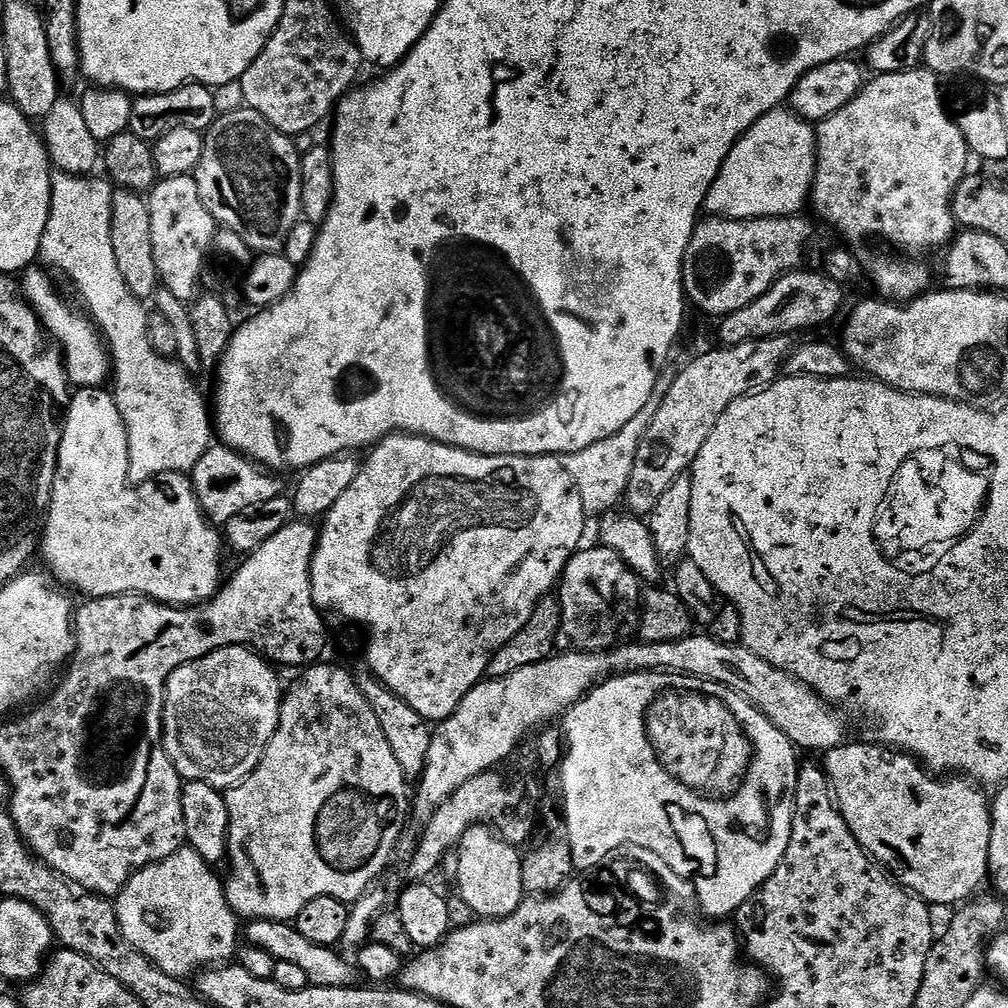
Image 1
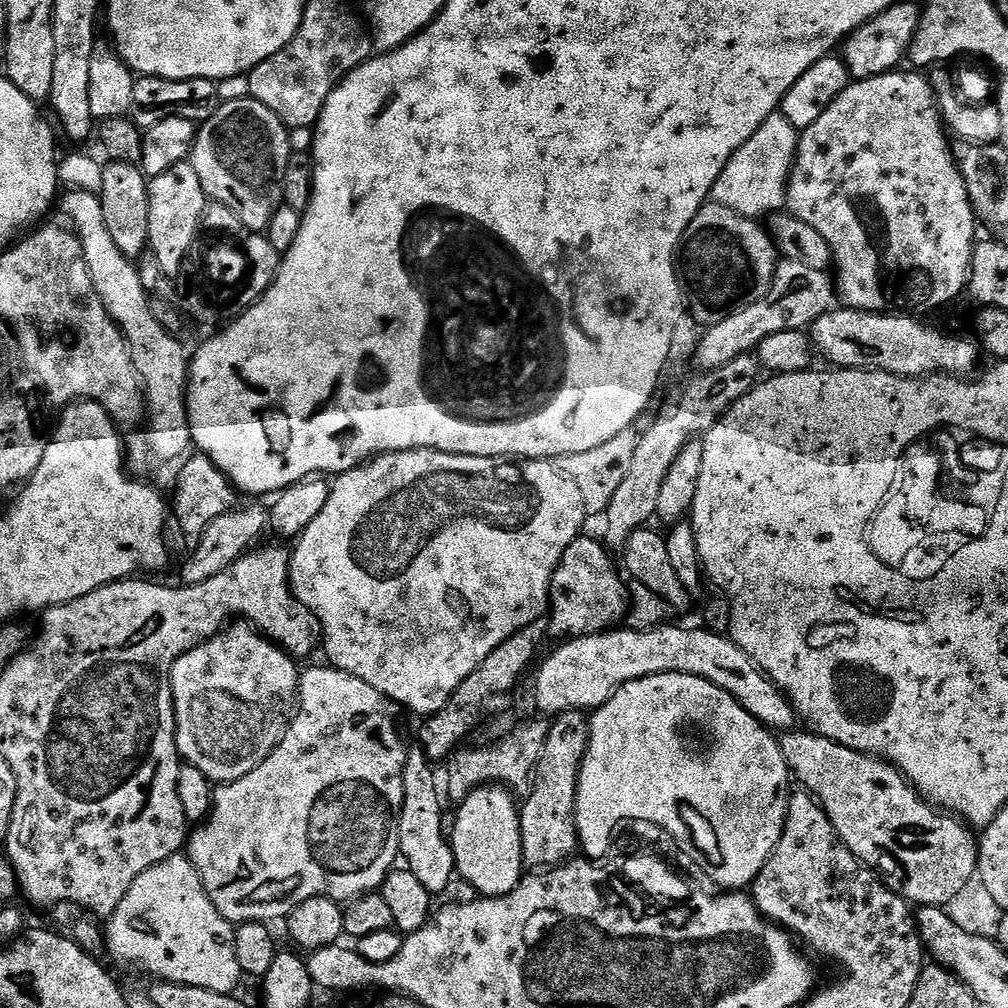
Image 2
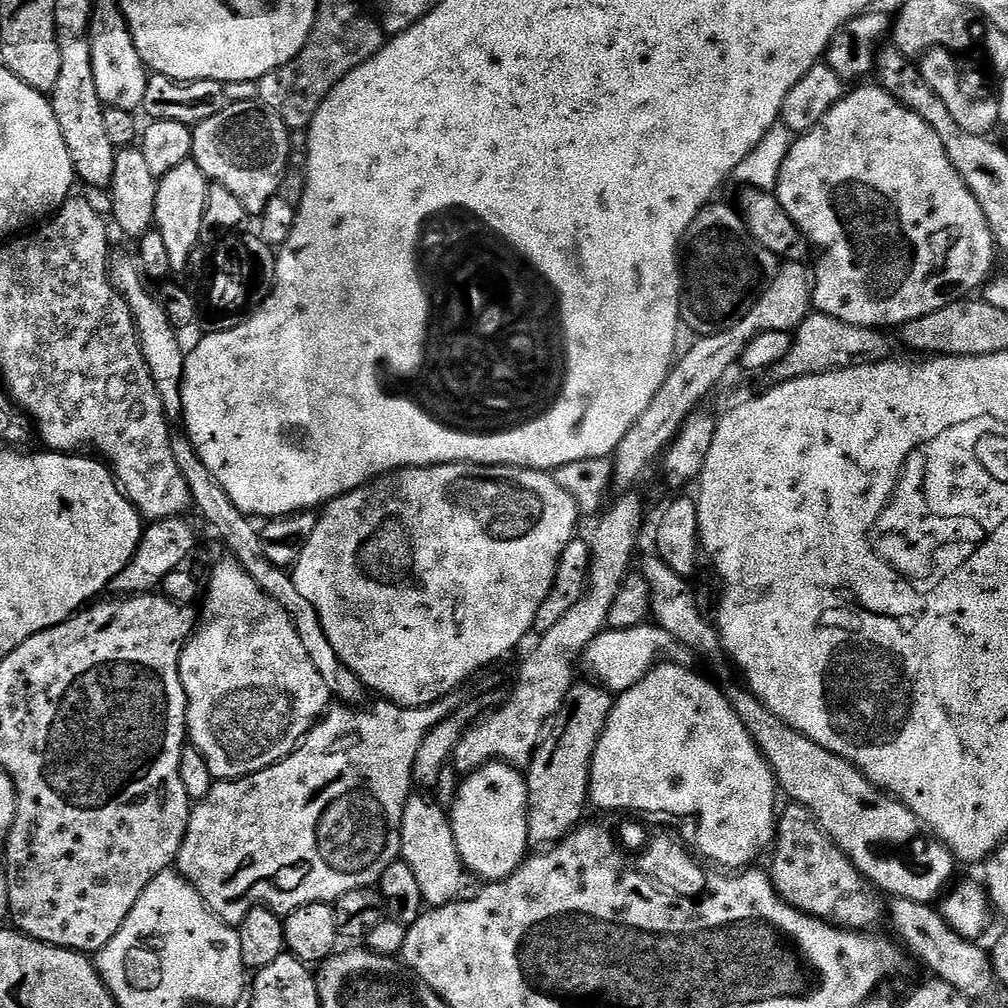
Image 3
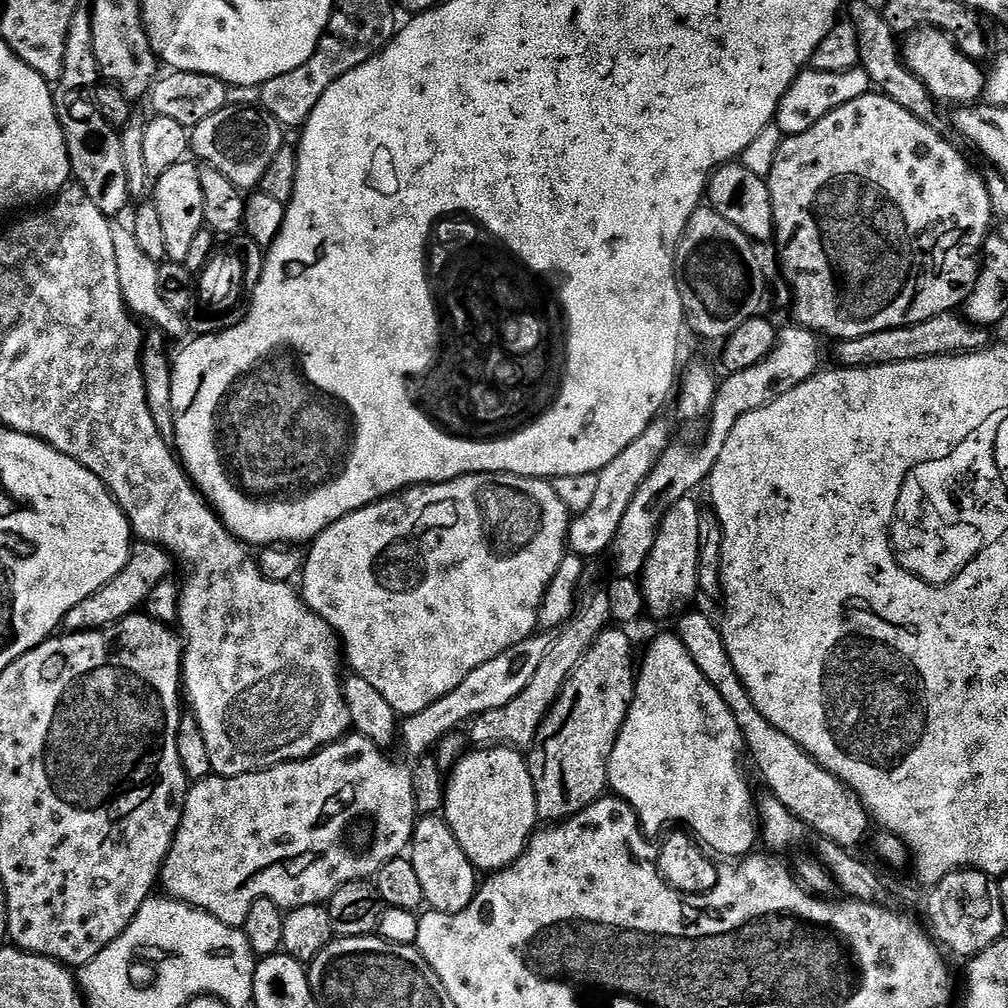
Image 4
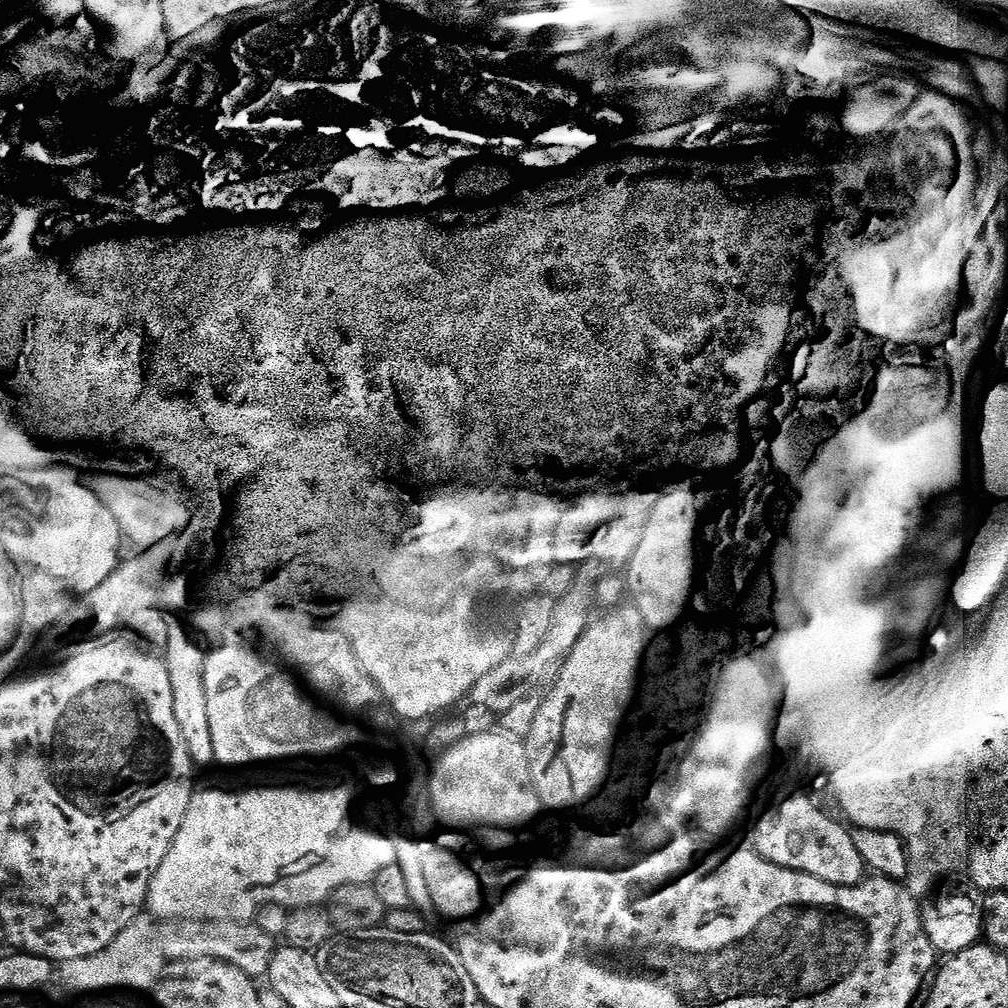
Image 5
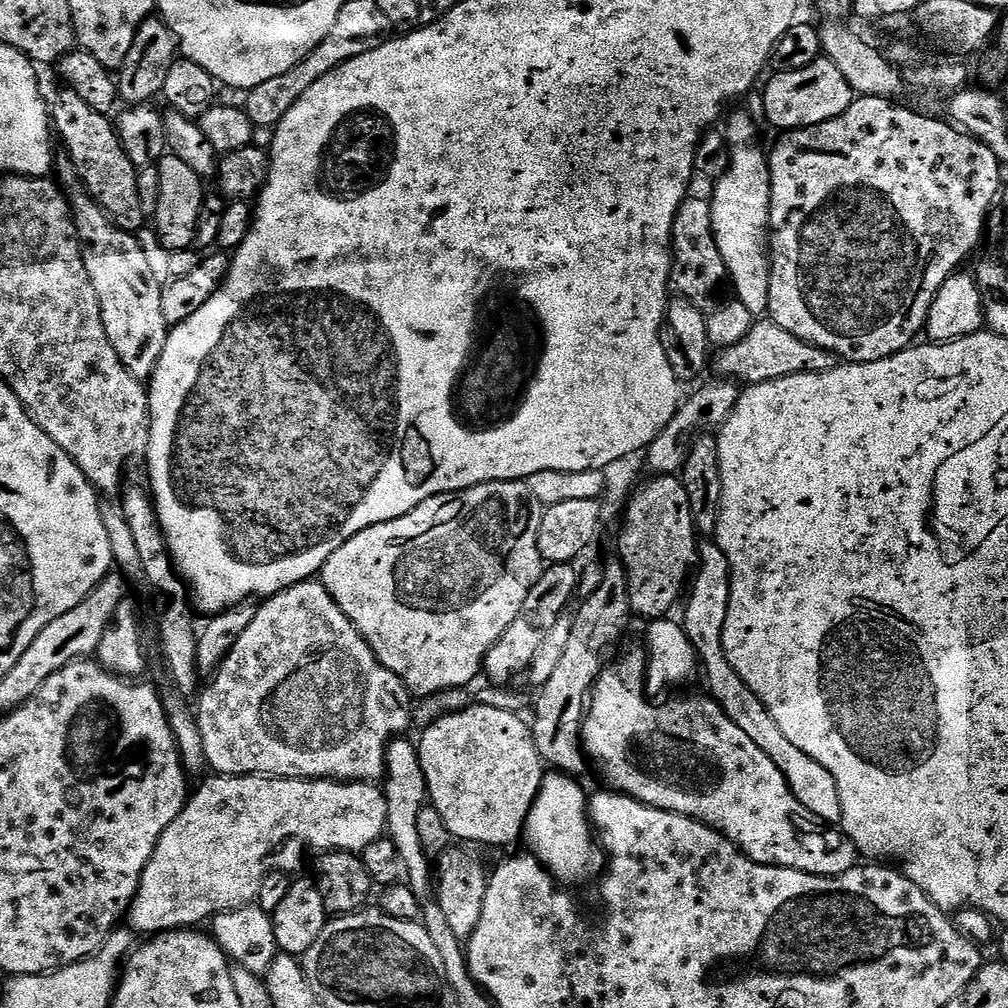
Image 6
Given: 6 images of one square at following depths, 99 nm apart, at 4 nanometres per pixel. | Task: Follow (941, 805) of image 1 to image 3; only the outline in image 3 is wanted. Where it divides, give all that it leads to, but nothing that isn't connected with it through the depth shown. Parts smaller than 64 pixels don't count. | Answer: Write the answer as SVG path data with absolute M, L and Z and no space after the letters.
M739 687L727 689L728 701L732 704L734 714L738 714L742 726L746 726L746 734L754 738L758 750L764 755L764 761L772 768L779 791L783 795L785 792L791 803L801 804L803 808L810 810L812 819L819 824L820 829L844 851L851 864L865 878L871 880L881 893L889 892L887 895L892 898L901 896L914 902L932 904L935 896L939 897L953 883L952 871L958 868L958 864L952 853L939 840L927 835L920 836L920 819L909 812L899 800L871 784L853 764L838 758L838 754L830 754L830 750L810 742L810 738L798 734L798 730L786 726L747 687Z

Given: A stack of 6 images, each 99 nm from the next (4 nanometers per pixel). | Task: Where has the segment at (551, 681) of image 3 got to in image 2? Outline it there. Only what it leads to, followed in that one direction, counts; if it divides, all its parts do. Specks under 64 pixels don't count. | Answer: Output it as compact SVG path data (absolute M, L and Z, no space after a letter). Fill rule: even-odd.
M752 354L734 358L734 362L726 362L726 366L715 368L712 372L696 374L685 386L684 393L677 398L676 405L647 431L643 431L630 470L614 494L606 513L606 544L609 549L623 549L631 535L645 527L649 523L648 519L651 521L655 517L658 494L662 490L662 482L666 482L666 473L670 471L670 466L674 466L674 458L682 454L691 440L703 437L704 433L712 429L732 409L733 404L752 391L761 380L760 362ZM547 723L524 724L517 732L502 737L497 744L488 744L485 748L465 747L464 756L457 755L451 761L453 764L452 769L448 772L448 788L446 784L447 799L449 796L454 802L461 802L477 788L503 786L512 793L517 801L527 800L534 788L535 774L538 773L539 760L542 758L548 732Z

